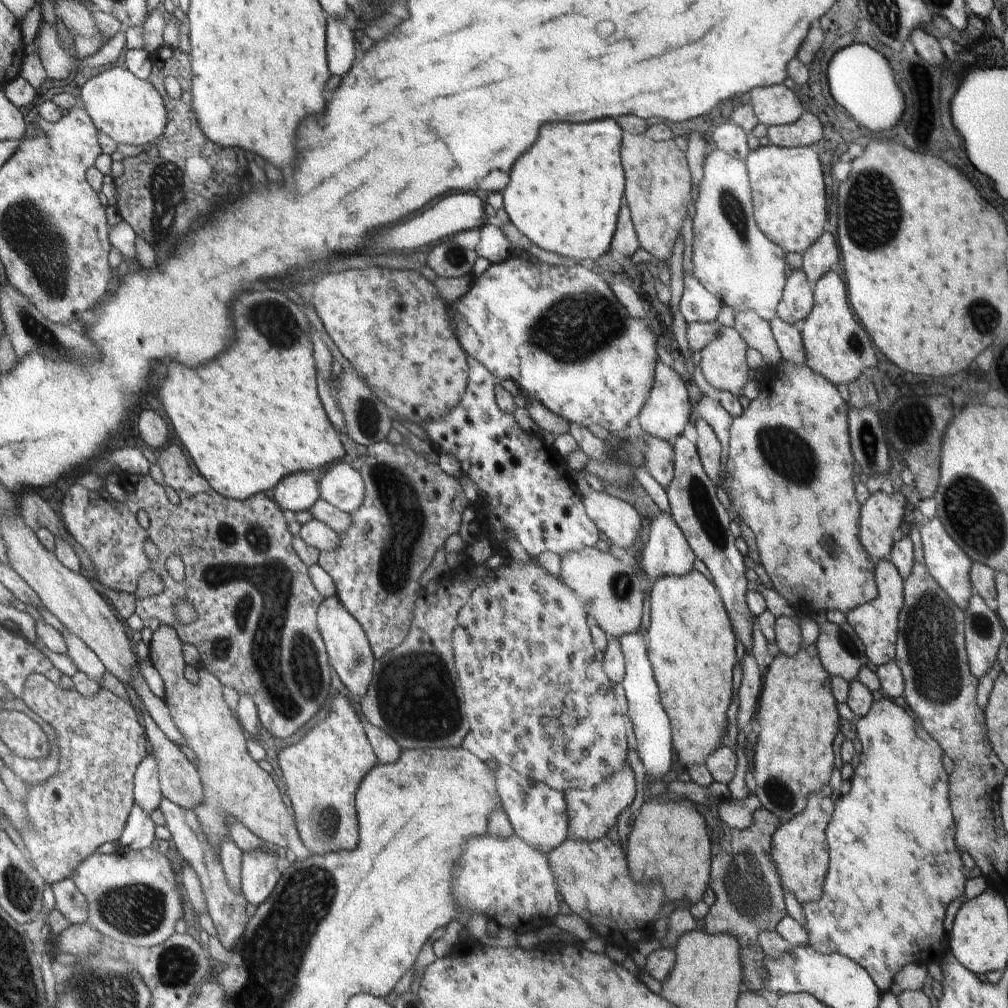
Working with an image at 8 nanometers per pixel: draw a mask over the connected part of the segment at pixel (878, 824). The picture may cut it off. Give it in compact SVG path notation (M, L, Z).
M887 698L873 702L871 712L859 718L855 726L861 744L859 764L849 780L849 794L835 800L831 822L825 828L829 868L823 892L817 902L803 904L801 908L807 920L807 946L823 956L847 956L871 976L881 994L887 994L895 972L905 964L941 964L945 960L949 936L943 930L943 912L955 896L963 896L967 878L961 874L961 854L953 846L953 820L947 800L949 776L945 776L941 766L943 750L939 744L931 740L919 722L911 720L903 708Z

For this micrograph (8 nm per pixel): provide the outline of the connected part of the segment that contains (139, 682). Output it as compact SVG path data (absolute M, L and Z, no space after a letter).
M139 668L133 672L133 690L135 690L135 694L139 696L139 700L141 700L143 708L145 708L145 712L147 712L147 714L151 716L151 720L157 724L157 728L159 728L173 744L177 744L177 748L179 748L179 746L187 746L183 734L177 730L177 726L175 726L173 720L171 720L169 708L165 706L165 702L163 702L161 698L155 698L155 696L149 692L145 680L143 680L141 674L139 674Z

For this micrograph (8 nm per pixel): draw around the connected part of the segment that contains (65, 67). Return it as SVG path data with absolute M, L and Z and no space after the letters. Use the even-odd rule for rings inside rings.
M45 22L39 24L39 30L37 30L33 42L29 46L25 46L25 52L27 54L35 52L37 58L41 60L41 66L43 66L47 78L61 80L63 84L65 84L67 76L71 74L71 70L77 66L73 48L69 48L69 50L63 48L59 44L55 26L45 24Z

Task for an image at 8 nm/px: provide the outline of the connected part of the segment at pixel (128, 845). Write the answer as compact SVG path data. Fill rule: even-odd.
M133 804L129 816L127 816L127 824L121 832L121 850L131 850L131 852L139 852L151 846L153 842L153 828L157 824L153 824L153 820L149 818L147 812L141 810L139 804Z

